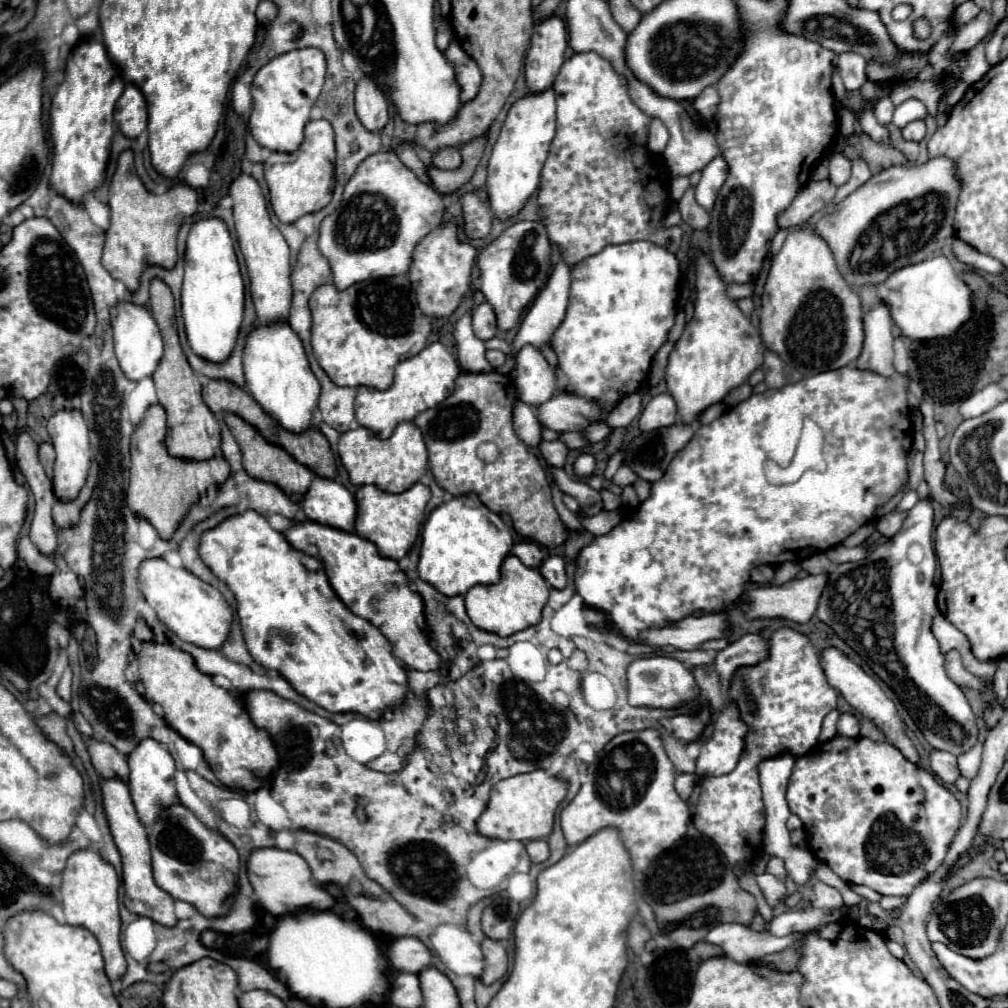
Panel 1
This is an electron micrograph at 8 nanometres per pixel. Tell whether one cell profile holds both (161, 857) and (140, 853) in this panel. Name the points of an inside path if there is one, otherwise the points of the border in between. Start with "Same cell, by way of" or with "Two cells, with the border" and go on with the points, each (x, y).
Two cells, with the border (147, 826), (154, 881), (158, 884), (158, 887), (169, 893), (175, 900)

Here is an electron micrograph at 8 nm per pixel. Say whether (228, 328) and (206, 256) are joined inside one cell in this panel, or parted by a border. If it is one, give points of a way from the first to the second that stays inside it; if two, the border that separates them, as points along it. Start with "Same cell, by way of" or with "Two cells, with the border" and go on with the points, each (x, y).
Same cell, by way of (214, 292)

